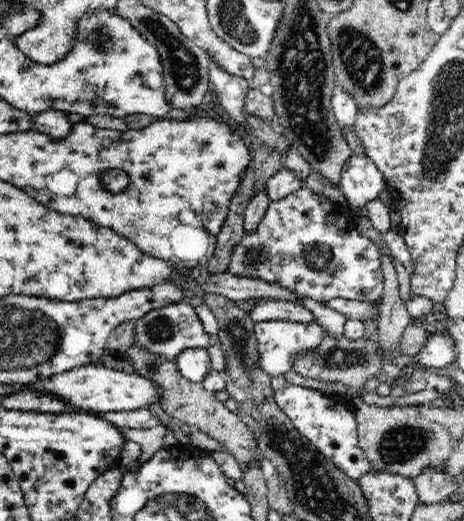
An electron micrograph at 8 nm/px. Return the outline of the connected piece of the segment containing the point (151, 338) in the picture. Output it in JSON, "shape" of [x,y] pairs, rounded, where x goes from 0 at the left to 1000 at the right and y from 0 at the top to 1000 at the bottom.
{"shape":[[[381,580],[364,587],[345,589],[341,595],[317,599],[291,620],[293,658],[325,678],[334,678],[351,687],[375,695],[375,689],[390,681],[394,672],[412,668],[442,668],[455,660],[472,660],[470,649],[450,649],[438,633],[438,622],[425,601],[409,583]]]}

